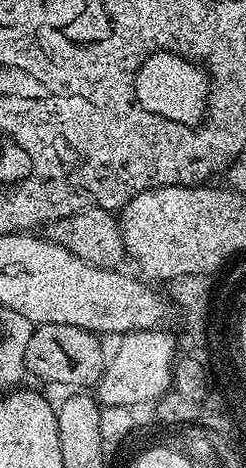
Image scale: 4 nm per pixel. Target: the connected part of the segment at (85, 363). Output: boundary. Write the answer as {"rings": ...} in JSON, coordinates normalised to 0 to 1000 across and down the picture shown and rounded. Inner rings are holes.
{"rings":[[[207,686],[118,705],[122,722],[85,739],[102,795],[220,823],[382,827],[415,806],[411,763],[362,703],[293,699],[260,686]]]}

